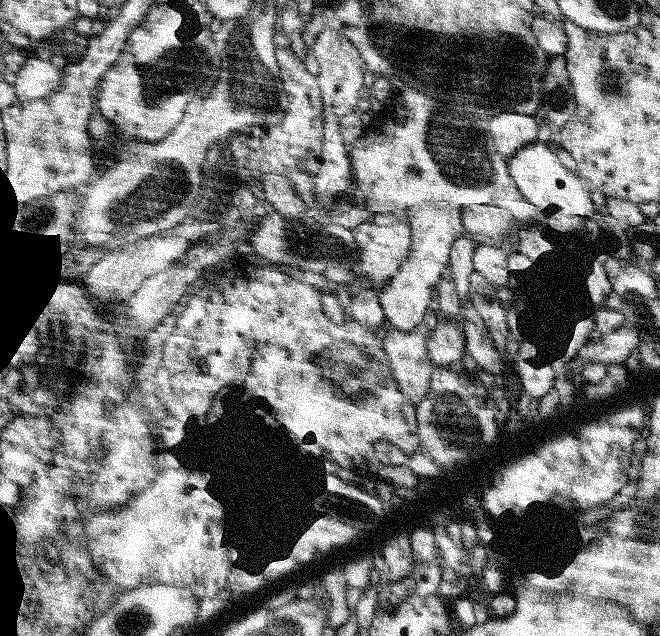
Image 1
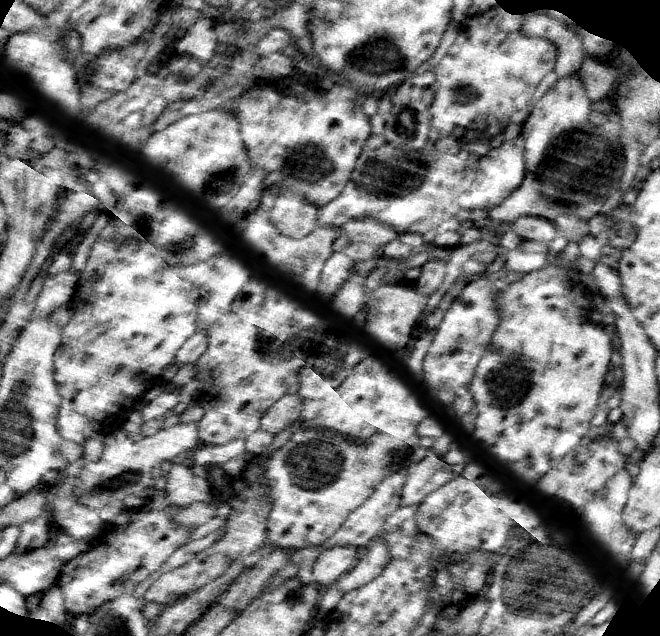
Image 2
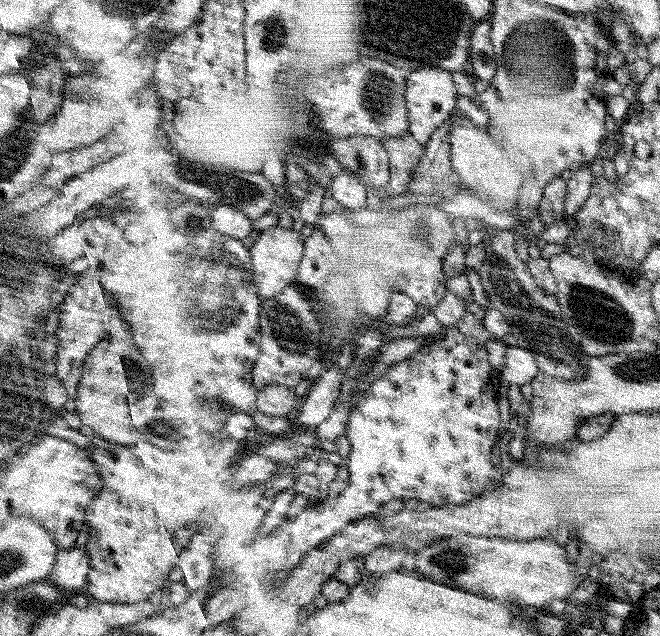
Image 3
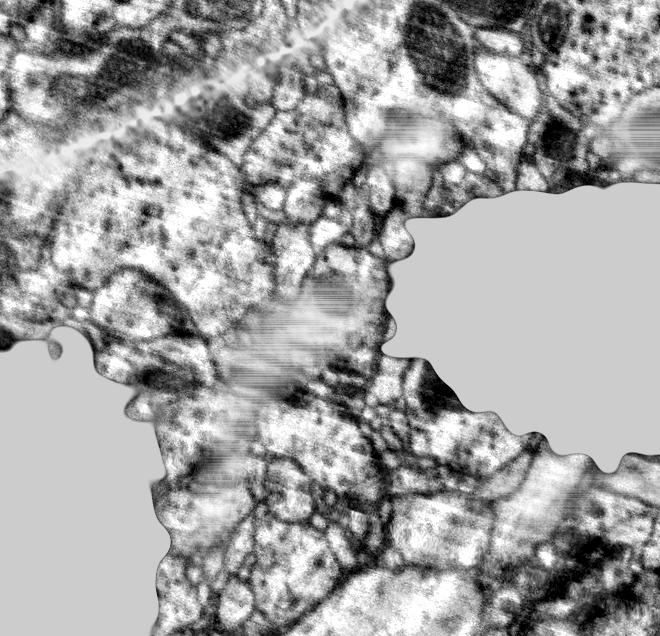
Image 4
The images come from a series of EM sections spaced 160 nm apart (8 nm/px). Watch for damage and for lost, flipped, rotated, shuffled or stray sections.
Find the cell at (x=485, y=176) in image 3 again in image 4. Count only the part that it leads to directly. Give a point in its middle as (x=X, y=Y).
(x=507, y=78)

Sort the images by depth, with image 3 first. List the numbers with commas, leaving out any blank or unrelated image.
3, 1, 4, 2

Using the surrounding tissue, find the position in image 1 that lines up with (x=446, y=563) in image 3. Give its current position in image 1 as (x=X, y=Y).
(x=601, y=569)

